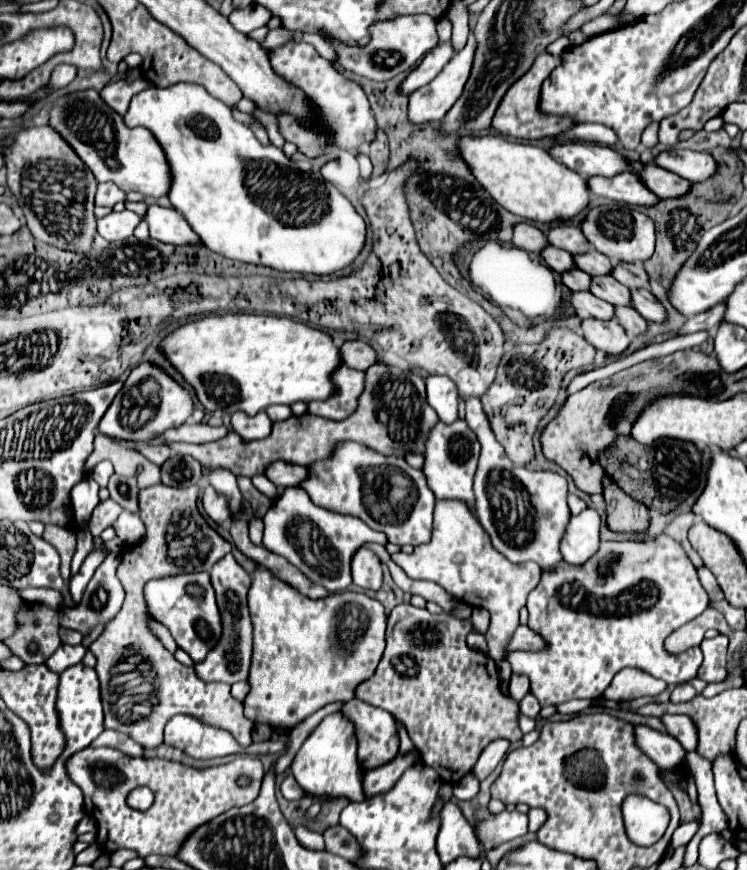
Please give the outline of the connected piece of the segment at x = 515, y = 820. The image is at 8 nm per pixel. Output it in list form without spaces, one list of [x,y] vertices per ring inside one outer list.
[[[487,807],[475,809],[475,835],[484,845],[486,854],[499,844],[527,833],[527,815],[519,811],[501,811],[493,815]]]

